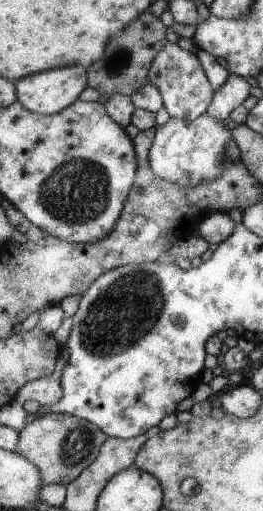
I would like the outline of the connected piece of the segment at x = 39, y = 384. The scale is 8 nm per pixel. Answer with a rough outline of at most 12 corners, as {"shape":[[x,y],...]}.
{"shape":[[63,345],[62,362],[49,376],[30,381],[17,394],[17,402],[39,406],[61,398],[60,374],[68,362]]}

